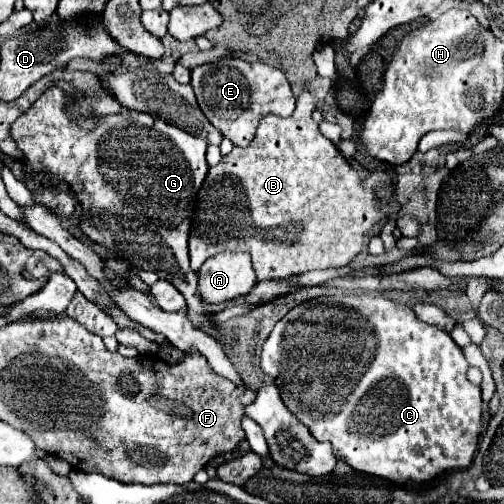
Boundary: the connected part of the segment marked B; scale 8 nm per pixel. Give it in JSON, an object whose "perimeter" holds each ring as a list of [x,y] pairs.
{"perimeter":[[[305,87],[291,117],[265,115],[259,121],[249,147],[233,147],[219,165],[209,169],[207,179],[199,189],[189,233],[189,259],[193,271],[199,271],[207,259],[223,251],[253,255],[257,281],[283,279],[313,269],[339,269],[361,253],[367,233],[379,221],[387,219],[375,209],[375,195],[363,187],[357,171],[347,163],[339,149],[321,135],[319,125],[311,117],[315,107],[315,95],[311,87]]]}

